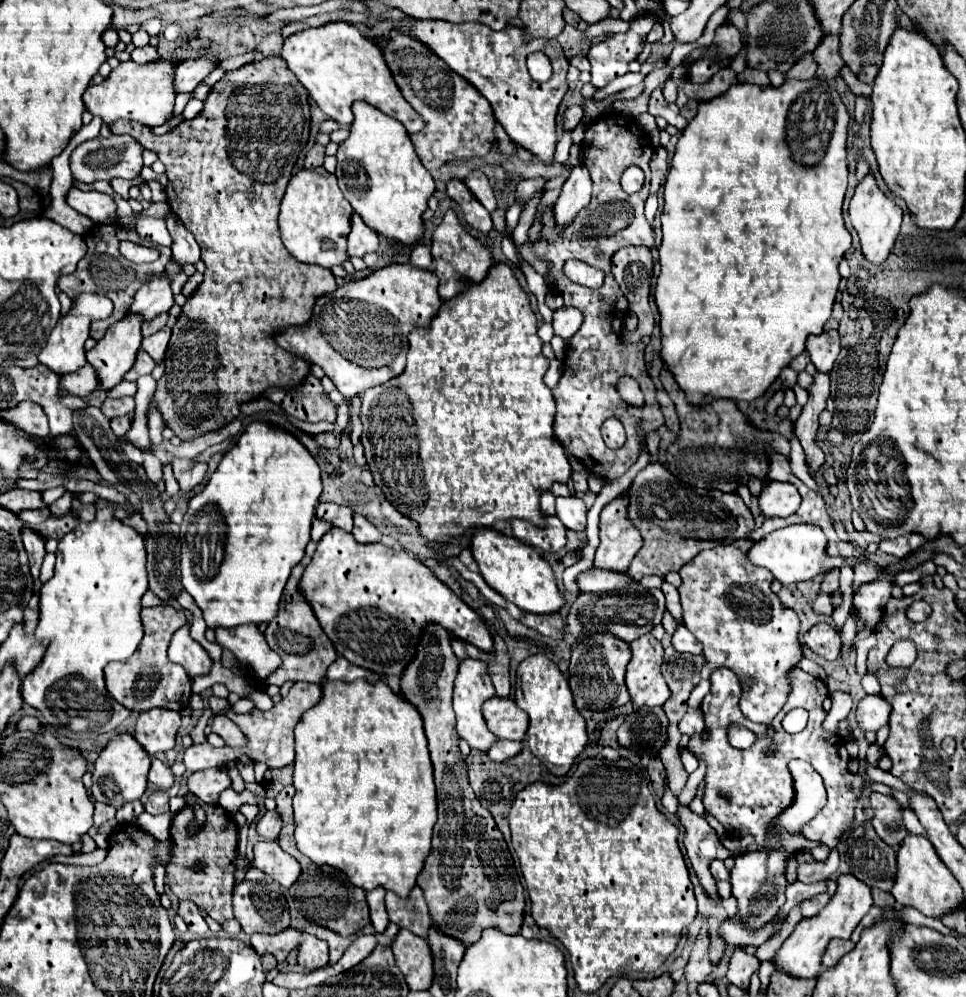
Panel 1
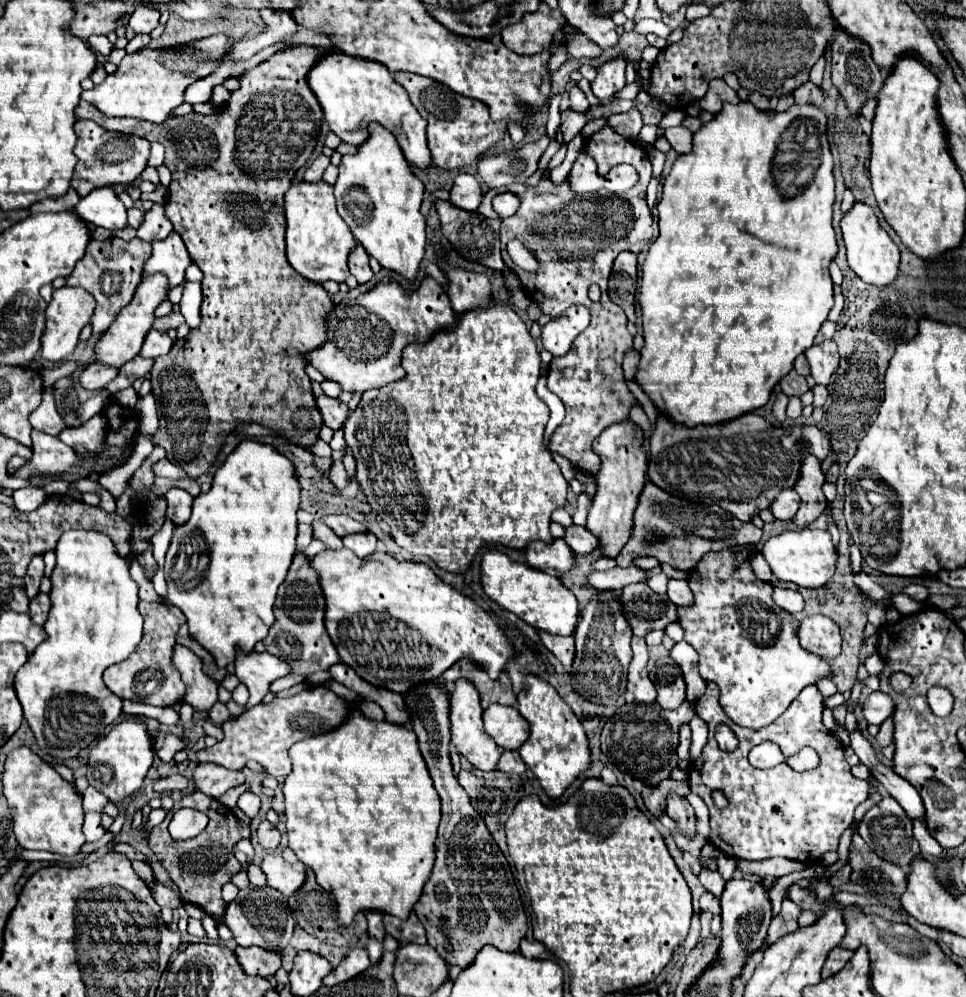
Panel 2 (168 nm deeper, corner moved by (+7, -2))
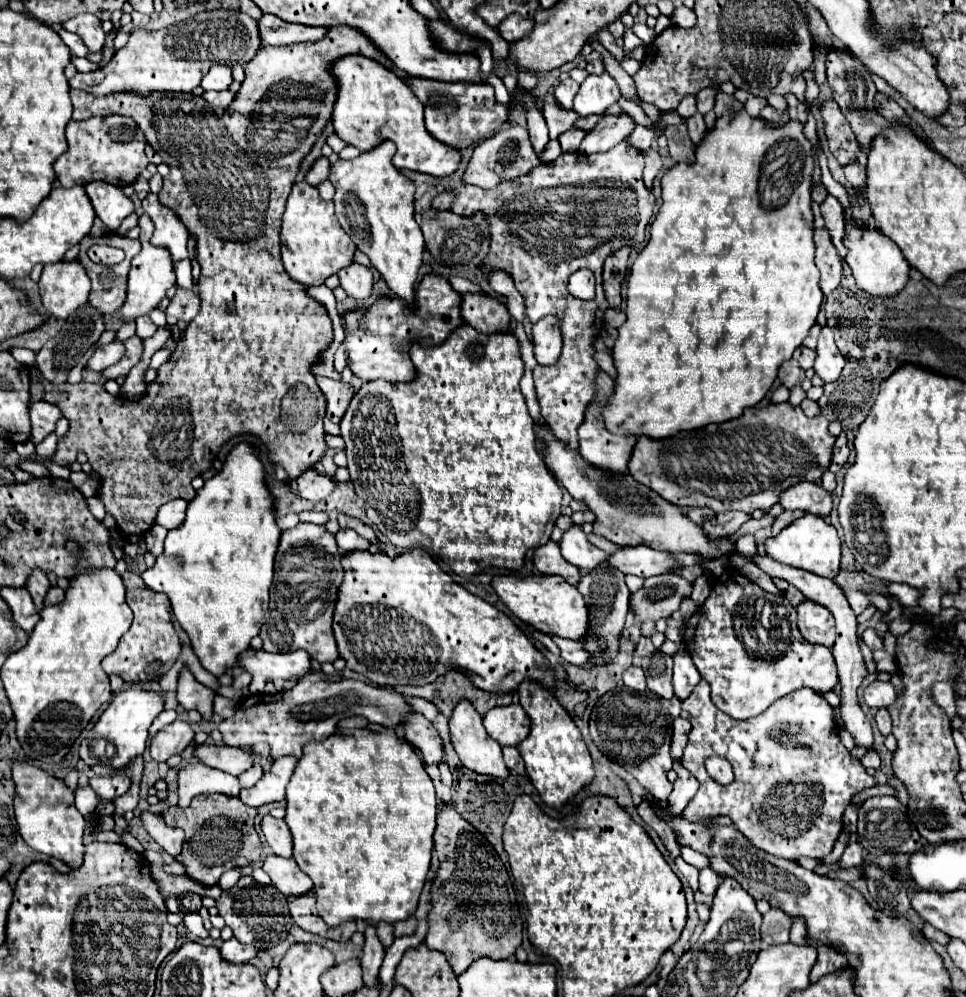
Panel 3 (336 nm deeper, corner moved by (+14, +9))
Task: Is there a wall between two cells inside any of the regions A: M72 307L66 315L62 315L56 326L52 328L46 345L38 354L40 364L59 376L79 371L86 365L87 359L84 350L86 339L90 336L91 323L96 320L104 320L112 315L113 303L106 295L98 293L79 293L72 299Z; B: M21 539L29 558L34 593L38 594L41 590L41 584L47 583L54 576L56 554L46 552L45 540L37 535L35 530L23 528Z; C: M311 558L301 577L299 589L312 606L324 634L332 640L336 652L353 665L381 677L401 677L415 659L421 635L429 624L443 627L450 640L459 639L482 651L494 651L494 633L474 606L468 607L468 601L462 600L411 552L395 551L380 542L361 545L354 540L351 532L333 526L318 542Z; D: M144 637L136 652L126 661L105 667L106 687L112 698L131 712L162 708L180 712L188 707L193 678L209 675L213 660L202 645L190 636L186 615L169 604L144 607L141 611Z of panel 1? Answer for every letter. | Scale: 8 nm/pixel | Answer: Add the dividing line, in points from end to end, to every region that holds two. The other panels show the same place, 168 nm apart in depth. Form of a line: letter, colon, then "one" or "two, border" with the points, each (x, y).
A: one
B: two, border (46, 552), (43, 556), (38, 575), (38, 580), (41, 583)
C: one
D: two, border (187, 624), (183, 624), (171, 636), (166, 651), (168, 658), (179, 664), (192, 678)

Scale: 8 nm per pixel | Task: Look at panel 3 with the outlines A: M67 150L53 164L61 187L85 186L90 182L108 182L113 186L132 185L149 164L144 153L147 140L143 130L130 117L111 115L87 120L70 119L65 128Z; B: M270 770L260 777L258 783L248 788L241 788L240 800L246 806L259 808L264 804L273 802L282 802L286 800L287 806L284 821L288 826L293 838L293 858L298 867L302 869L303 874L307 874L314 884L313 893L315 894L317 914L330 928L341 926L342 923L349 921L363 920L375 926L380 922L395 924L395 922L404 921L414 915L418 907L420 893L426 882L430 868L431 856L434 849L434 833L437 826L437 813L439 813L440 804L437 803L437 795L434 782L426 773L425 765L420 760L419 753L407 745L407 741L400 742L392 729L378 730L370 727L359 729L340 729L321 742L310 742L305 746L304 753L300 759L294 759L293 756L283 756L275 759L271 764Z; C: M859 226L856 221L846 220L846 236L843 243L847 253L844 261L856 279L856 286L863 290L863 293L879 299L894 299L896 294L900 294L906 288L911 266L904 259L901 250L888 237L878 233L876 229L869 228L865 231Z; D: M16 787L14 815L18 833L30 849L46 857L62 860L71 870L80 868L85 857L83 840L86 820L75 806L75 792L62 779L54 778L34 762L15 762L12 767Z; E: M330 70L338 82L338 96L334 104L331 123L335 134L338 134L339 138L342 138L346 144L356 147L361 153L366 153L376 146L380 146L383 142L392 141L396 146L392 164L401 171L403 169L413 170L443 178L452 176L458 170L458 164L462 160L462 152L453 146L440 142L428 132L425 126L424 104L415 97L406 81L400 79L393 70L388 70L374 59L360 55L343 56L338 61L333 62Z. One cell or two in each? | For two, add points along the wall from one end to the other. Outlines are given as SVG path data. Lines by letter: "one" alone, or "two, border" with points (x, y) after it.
A: one
B: two, border (298, 759), (285, 787), (285, 799)
C: one
D: one
E: one

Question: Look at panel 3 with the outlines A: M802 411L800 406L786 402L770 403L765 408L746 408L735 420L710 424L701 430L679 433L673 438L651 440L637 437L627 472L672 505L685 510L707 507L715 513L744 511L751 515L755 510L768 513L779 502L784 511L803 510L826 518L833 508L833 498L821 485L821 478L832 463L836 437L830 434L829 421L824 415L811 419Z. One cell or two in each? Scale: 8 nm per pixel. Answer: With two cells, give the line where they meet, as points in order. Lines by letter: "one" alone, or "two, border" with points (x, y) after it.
A: two, border (820, 483), (802, 480), (794, 485), (790, 485), (779, 496), (779, 501)

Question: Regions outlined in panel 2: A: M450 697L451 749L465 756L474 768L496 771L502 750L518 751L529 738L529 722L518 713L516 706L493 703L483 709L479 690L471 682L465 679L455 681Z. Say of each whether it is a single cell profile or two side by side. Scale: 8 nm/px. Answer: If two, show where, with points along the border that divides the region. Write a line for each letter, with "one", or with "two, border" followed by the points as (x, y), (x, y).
A: two, border (484, 709), (481, 713), (484, 730), (501, 750)

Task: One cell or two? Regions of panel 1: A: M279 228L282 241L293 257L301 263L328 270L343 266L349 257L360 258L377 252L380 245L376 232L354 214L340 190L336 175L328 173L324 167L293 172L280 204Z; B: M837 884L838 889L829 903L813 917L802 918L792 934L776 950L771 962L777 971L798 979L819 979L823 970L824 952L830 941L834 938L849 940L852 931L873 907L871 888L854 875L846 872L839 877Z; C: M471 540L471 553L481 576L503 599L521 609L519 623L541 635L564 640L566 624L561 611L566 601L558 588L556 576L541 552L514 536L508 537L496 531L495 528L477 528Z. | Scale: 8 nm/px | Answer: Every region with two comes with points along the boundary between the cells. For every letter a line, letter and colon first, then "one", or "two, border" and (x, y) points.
A: two, border (353, 213), (350, 218), (350, 229), (346, 238), (346, 251), (349, 256)
B: one
C: two, border (522, 612), (541, 613), (560, 612)

